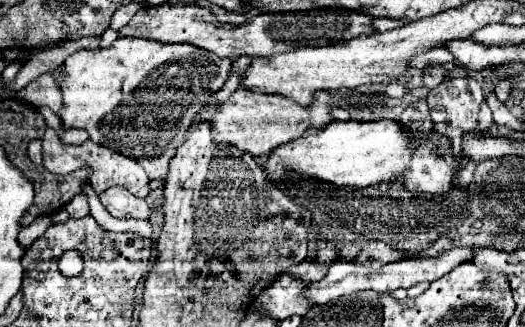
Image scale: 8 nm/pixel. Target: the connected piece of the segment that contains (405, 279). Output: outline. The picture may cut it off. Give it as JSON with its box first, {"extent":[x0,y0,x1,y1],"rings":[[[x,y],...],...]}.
{"extent":[306,247,474,305],"rings":[[[452,247],[450,251],[444,251],[436,257],[416,257],[416,259],[400,259],[400,261],[394,261],[394,263],[388,263],[380,269],[368,269],[368,267],[362,267],[362,265],[356,265],[356,263],[342,263],[342,261],[336,261],[328,275],[316,283],[310,283],[310,287],[306,289],[308,293],[308,299],[312,305],[322,305],[322,303],[328,303],[330,299],[334,297],[342,297],[342,295],[350,295],[350,293],[358,293],[358,291],[366,291],[366,289],[372,289],[376,293],[392,293],[394,289],[398,287],[412,287],[416,283],[422,283],[422,281],[436,281],[440,279],[442,275],[450,273],[454,267],[466,263],[466,261],[474,261],[474,249],[472,247]]]}

